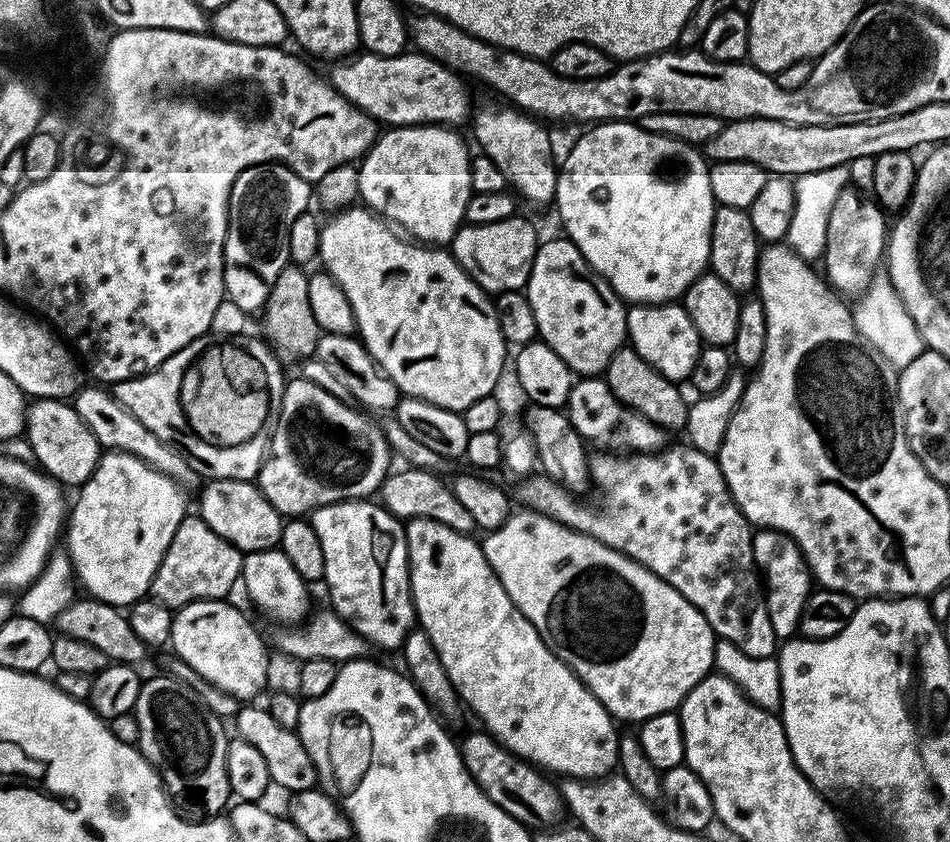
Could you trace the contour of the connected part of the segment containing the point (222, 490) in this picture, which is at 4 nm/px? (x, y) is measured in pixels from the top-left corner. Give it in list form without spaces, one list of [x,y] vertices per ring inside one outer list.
[[[208,480],[200,492],[198,514],[226,542],[247,554],[277,547],[280,543],[282,517],[270,506],[251,480]]]

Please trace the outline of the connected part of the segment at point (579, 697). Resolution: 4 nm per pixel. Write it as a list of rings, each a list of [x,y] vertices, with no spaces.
[[[414,518],[407,521],[404,537],[408,543],[408,579],[412,581],[412,603],[416,606],[419,627],[426,634],[430,634],[430,642],[434,642],[434,650],[438,650],[438,658],[442,658],[442,666],[446,666],[446,674],[450,674],[450,682],[454,690],[464,701],[467,711],[473,712],[481,720],[483,731],[493,737],[503,748],[507,748],[516,757],[528,761],[545,773],[557,772],[557,777],[571,778],[574,780],[598,780],[613,775],[617,771],[620,759],[620,742],[618,739],[617,725],[614,717],[604,709],[602,702],[594,698],[594,694],[572,672],[567,664],[563,664],[556,655],[546,646],[546,642],[538,634],[538,630],[516,608],[516,604],[506,594],[502,582],[494,574],[494,570],[486,562],[484,549],[479,543],[471,539],[471,535],[450,530],[442,522],[434,522],[430,518]]]

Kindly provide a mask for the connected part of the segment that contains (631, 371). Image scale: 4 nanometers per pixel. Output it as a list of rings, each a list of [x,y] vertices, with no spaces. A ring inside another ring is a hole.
[[[631,346],[617,350],[610,362],[604,367],[602,379],[610,386],[610,390],[626,406],[630,406],[638,414],[650,418],[652,422],[665,430],[683,429],[688,422],[689,401],[680,393],[681,385],[668,380],[642,354],[638,354]]]

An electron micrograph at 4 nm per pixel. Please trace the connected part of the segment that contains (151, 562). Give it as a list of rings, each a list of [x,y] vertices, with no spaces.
[[[108,450],[101,455],[100,460],[96,464],[94,474],[86,481],[85,484],[79,485],[76,496],[76,505],[71,505],[70,511],[66,516],[66,540],[68,536],[68,546],[66,553],[72,561],[72,570],[75,572],[75,578],[79,587],[84,588],[89,597],[93,600],[101,600],[107,604],[113,604],[114,607],[121,610],[127,609],[136,603],[137,600],[143,600],[149,595],[152,579],[158,570],[158,566],[162,562],[162,558],[166,554],[166,550],[170,546],[170,542],[174,538],[174,530],[178,530],[178,526],[183,522],[186,509],[184,509],[184,492],[185,489],[177,484],[175,480],[170,479],[166,474],[162,474],[158,470],[154,470],[146,462],[142,462],[137,456],[131,456],[125,452]]]

